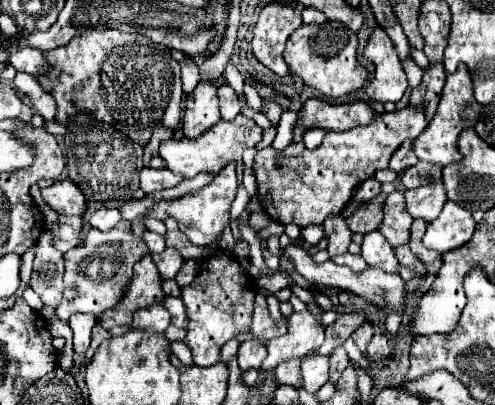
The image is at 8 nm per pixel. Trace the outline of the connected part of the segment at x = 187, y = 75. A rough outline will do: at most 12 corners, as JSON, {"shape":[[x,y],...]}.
{"shape":[[194,59],[180,63],[182,89],[190,95],[200,81]]}

